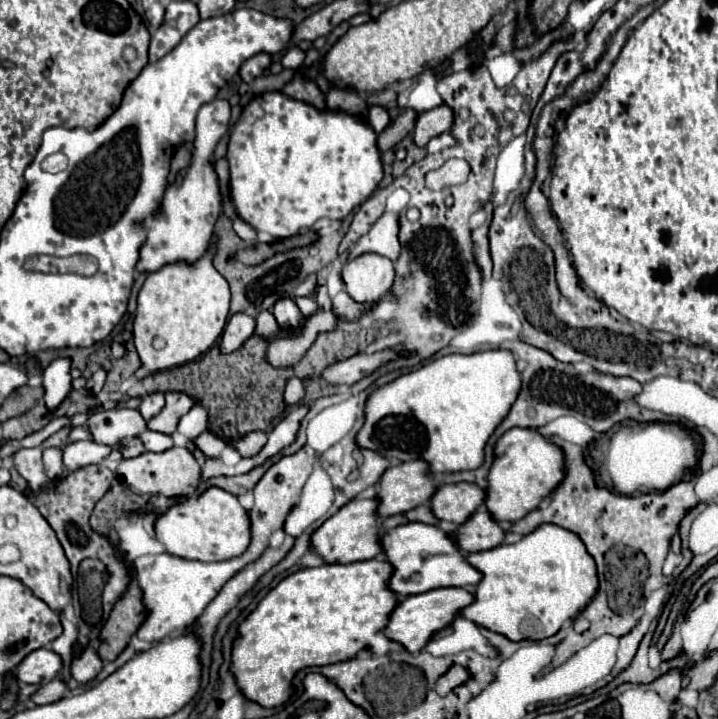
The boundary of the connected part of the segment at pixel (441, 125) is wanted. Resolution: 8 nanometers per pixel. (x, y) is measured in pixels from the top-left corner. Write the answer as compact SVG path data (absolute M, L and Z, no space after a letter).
M440 105L436 109L420 113L420 117L416 121L416 131L414 131L416 145L426 147L426 143L432 137L438 137L438 135L450 131L452 123L454 123L454 113L446 105Z

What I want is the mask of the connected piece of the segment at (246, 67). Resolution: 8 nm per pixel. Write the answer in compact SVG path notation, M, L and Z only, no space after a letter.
M258 53L258 55L250 57L250 59L242 65L240 75L242 75L242 79L244 79L246 83L252 83L258 75L262 75L262 71L264 71L266 67L270 67L270 63L272 63L272 59L270 59L268 53Z

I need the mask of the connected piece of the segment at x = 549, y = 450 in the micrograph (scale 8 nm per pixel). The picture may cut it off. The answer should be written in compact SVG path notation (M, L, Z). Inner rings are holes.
M514 427L500 437L494 449L494 465L486 489L488 511L496 521L514 523L538 509L542 499L562 483L562 475L566 475L566 455L562 455L562 449L550 443L542 433L538 433L538 429Z

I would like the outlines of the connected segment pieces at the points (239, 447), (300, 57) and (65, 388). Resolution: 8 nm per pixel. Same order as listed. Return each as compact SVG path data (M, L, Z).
M262 431L248 433L248 435L244 435L242 439L234 441L232 445L236 447L236 451L238 451L242 457L254 457L254 455L266 445L266 433L262 433Z
M290 47L290 49L286 51L286 55L282 57L282 65L284 65L286 69L298 69L298 67L304 63L304 57L306 57L306 53L304 53L302 49Z
M56 357L44 371L44 403L48 413L56 411L58 405L66 399L68 391L72 389L72 375L70 375L70 357Z

